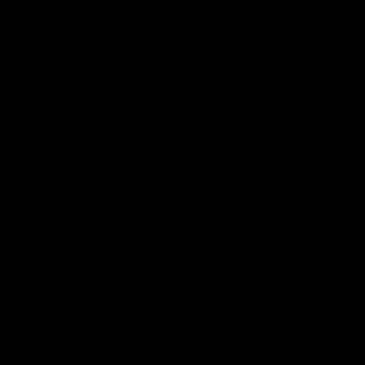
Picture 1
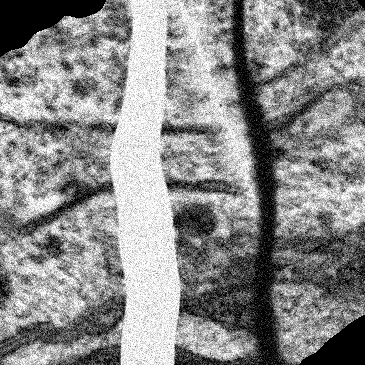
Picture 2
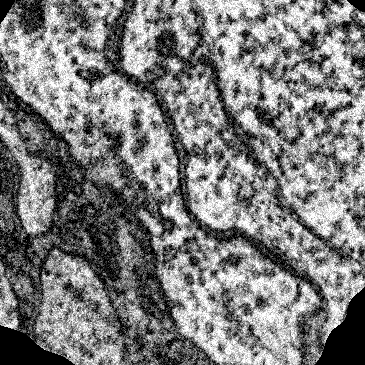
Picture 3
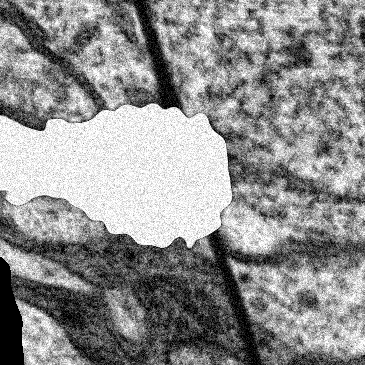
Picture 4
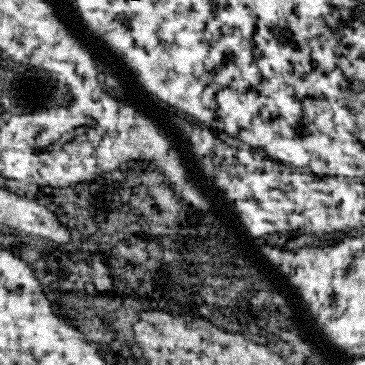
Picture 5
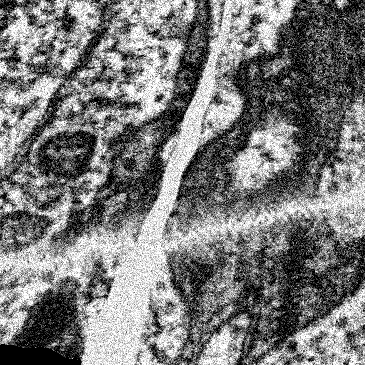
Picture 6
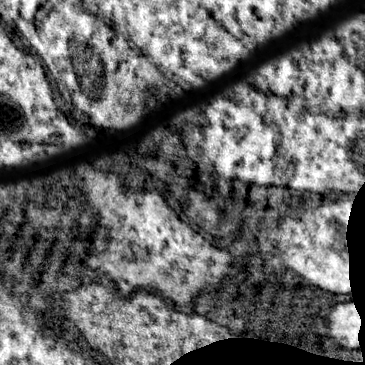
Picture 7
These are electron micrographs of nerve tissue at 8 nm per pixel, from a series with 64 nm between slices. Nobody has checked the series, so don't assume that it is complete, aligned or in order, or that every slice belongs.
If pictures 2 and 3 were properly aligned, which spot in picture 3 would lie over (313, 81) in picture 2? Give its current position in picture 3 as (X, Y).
(308, 263)

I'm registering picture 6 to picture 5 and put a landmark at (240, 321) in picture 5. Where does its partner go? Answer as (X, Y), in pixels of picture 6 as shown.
(322, 133)

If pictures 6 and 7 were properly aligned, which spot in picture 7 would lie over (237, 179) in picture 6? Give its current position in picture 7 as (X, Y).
(136, 216)

